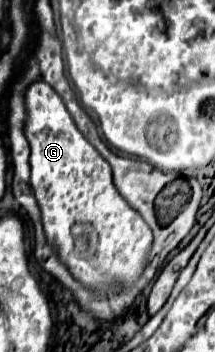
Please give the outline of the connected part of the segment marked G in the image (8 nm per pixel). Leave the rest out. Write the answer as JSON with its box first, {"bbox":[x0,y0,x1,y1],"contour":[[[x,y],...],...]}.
{"bbox":[25,81,153,291],"contour":[[[37,81],[27,89],[25,95],[27,105],[27,125],[25,135],[31,145],[31,187],[35,191],[37,203],[43,213],[43,227],[47,241],[57,247],[61,261],[69,267],[73,277],[91,287],[93,291],[107,291],[111,285],[131,285],[137,281],[141,271],[145,269],[147,253],[153,243],[153,233],[143,217],[121,197],[117,187],[113,185],[113,171],[107,161],[89,145],[83,133],[77,129],[73,117],[65,109],[65,103],[57,95],[57,91]]]}

